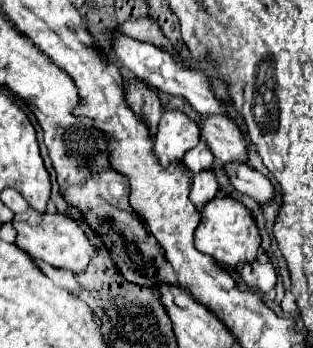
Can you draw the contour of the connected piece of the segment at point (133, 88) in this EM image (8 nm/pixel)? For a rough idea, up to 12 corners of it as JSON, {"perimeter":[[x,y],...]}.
{"perimeter":[[145,82],[127,86],[127,104],[145,120],[153,140],[163,114],[157,92]]}

